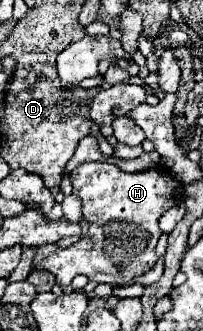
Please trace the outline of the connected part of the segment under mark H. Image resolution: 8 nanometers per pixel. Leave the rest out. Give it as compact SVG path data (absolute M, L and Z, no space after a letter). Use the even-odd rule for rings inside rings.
M103 161L81 163L79 167L75 167L71 171L71 177L73 177L73 195L81 197L81 201L83 201L83 213L85 213L85 221L89 223L89 231L85 237L81 237L81 241L77 241L69 249L57 249L55 253L51 253L35 269L39 269L39 271L49 269L49 273L53 273L57 277L57 283L63 287L67 287L71 283L71 279L79 273L87 275L89 281L109 283L111 287L133 285L137 277L145 275L151 267L155 267L155 263L157 263L155 245L161 235L157 221L167 209L171 209L173 205L183 201L183 185L179 181L175 181L171 177L171 173L163 167L147 169L147 171L139 171L139 173L125 173L119 167L115 167L111 163L103 163Z

